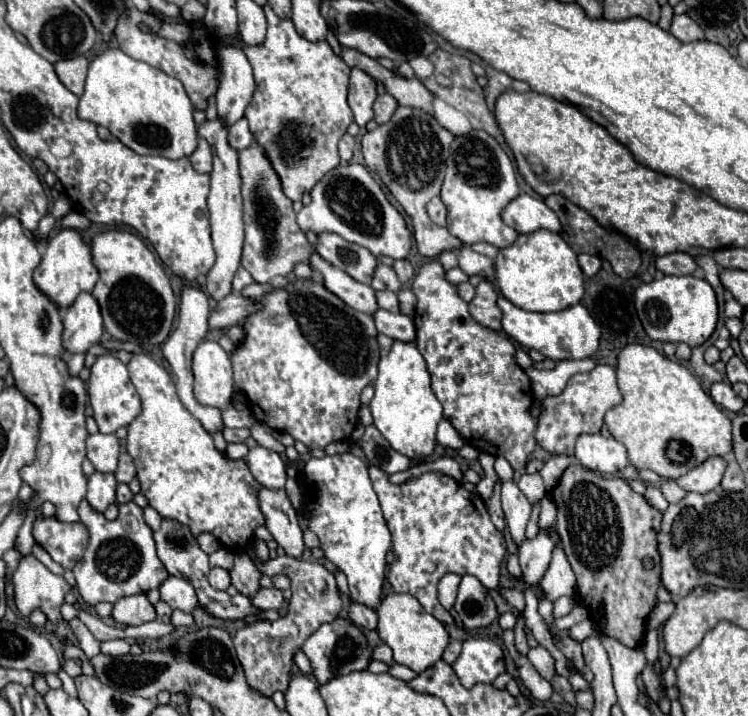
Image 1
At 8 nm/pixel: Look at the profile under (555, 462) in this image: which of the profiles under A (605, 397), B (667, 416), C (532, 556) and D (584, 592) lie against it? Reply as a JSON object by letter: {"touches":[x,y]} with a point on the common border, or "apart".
{"A":{"touches":[562,453]},"B":"apart","C":"apart","D":{"touches":[560,475]}}

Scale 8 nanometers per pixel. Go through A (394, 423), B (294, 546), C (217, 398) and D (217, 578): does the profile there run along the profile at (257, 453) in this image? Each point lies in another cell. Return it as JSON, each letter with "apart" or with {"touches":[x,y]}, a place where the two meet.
{"A":"apart","B":{"touches":[272,488]},"C":"apart","D":"apart"}

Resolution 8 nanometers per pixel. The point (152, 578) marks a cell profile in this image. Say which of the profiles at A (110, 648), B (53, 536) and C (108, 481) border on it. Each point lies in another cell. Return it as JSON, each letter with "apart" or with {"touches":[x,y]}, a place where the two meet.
{"A":"apart","B":{"touches":[86,545]},"C":{"touches":[92,506]}}

